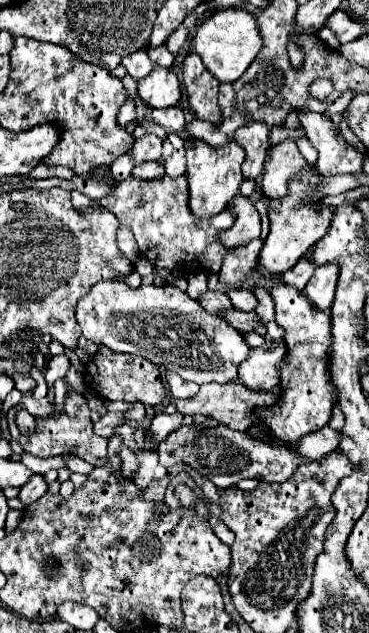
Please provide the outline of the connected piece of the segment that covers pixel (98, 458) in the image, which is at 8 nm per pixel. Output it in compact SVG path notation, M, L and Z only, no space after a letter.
M72 391L66 397L66 407L60 417L50 417L50 419L36 419L38 421L38 431L32 435L20 435L20 445L24 451L32 453L34 457L54 457L54 455L76 455L86 459L88 463L102 467L108 465L108 439L94 437L92 433L92 421L90 421L90 411L86 405L86 399Z

